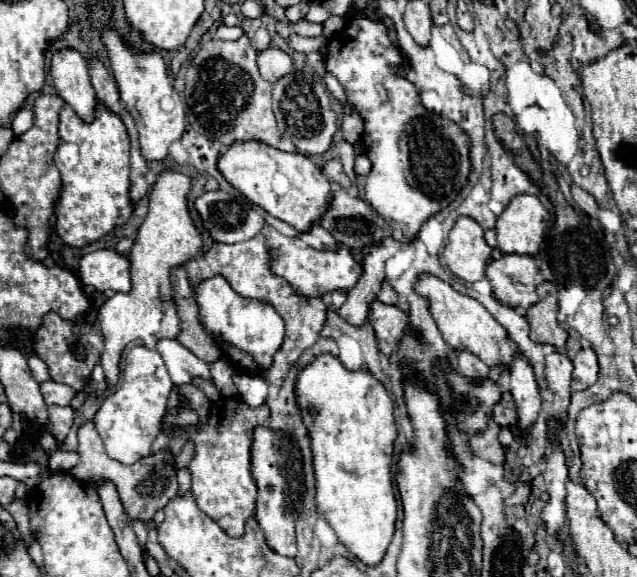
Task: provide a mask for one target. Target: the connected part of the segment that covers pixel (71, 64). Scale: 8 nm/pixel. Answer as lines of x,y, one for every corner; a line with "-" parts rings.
59,50
51,60
51,76
57,94
75,110
75,114
83,122
93,122
97,96
89,78
87,60
77,50

